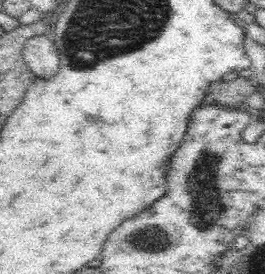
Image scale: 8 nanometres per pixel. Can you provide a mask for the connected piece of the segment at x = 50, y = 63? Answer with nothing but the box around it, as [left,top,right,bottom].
[22,35,60,79]

